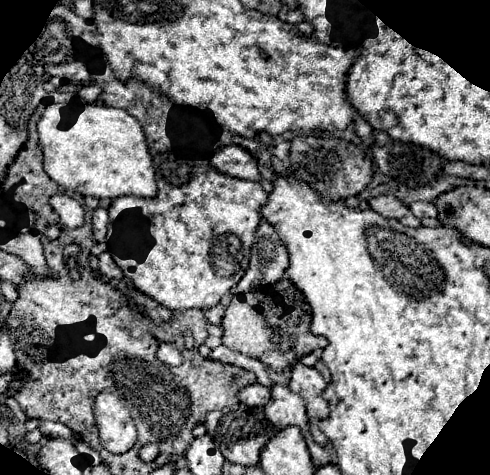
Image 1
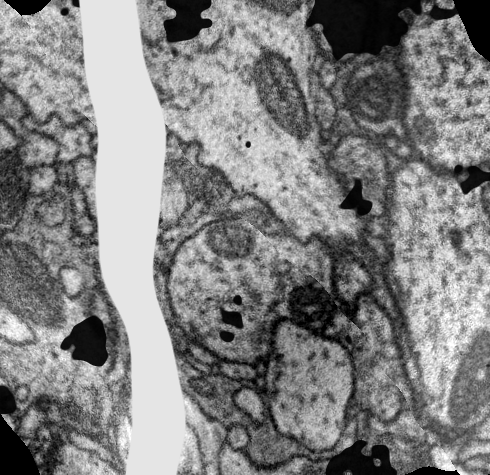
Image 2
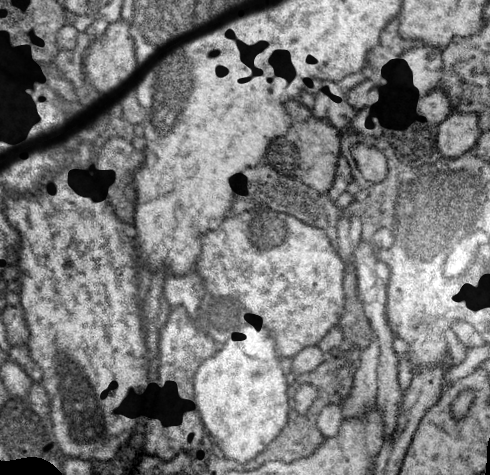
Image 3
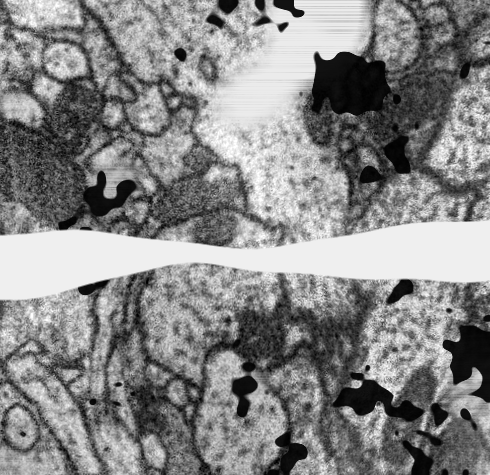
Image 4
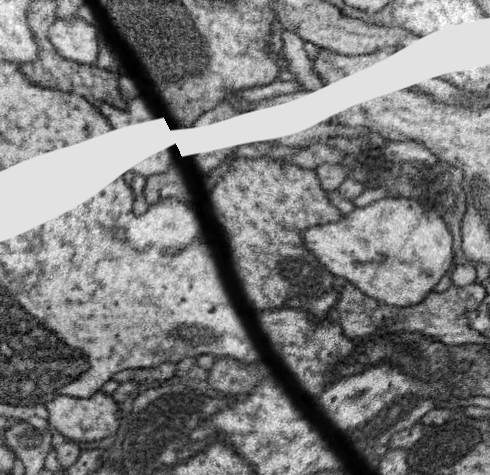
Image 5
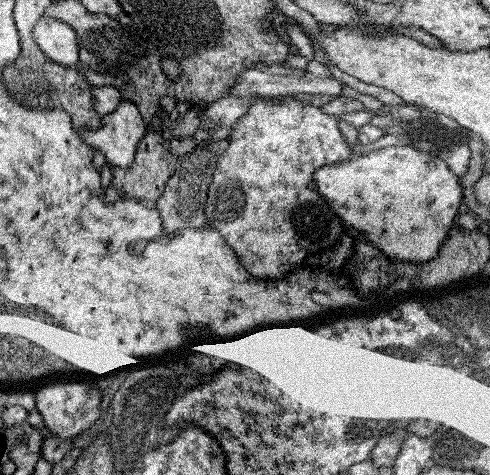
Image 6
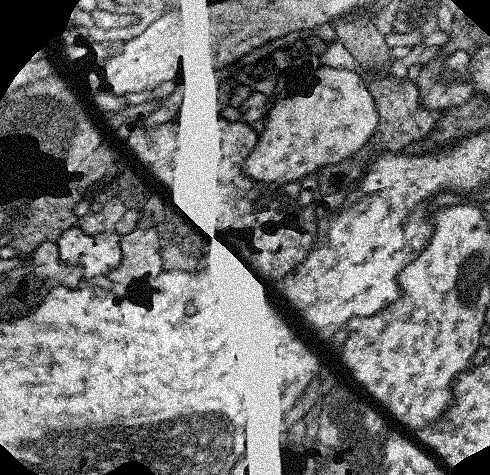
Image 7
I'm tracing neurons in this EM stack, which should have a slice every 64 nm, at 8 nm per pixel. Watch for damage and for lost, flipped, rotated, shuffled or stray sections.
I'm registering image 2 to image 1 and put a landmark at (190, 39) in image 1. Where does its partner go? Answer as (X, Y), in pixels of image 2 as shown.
(459, 342)

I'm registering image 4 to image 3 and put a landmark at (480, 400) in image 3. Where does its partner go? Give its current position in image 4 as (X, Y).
(3, 422)

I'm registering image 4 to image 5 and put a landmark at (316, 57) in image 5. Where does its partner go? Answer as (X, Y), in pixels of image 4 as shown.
(71, 378)

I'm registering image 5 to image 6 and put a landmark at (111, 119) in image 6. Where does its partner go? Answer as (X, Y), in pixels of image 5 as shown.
(132, 104)

